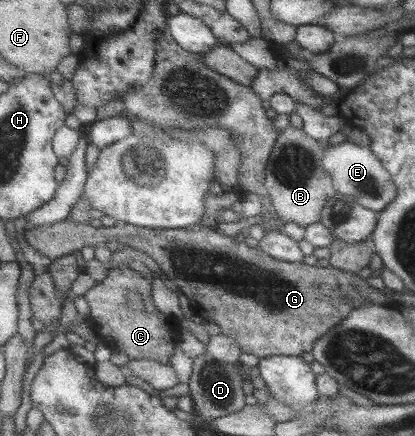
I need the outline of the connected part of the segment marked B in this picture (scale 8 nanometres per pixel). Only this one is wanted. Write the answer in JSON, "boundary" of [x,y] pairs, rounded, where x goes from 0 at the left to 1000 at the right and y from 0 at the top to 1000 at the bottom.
{"boundary":[[[696,289],[672,307],[648,362],[639,429],[665,489],[687,511],[704,509],[733,523],[766,511],[788,466],[814,443],[802,411],[778,388],[783,353],[786,339],[730,294]]]}

